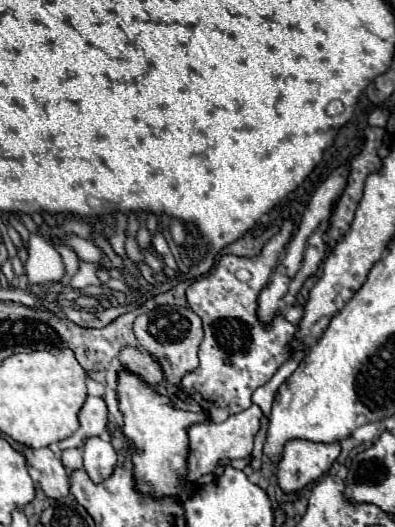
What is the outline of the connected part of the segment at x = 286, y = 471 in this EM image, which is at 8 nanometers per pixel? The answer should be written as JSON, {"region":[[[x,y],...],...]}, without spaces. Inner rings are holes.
{"region":[[[302,439],[284,445],[282,461],[278,463],[278,485],[284,493],[296,493],[308,483],[322,477],[340,453],[338,443],[310,443]]]}

